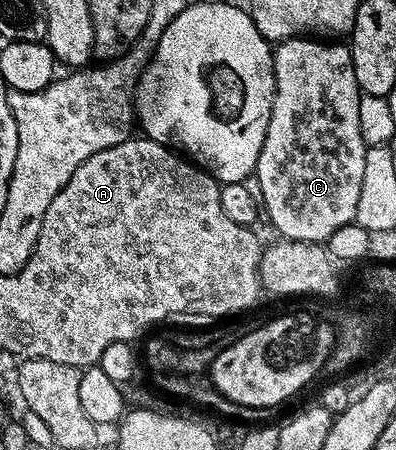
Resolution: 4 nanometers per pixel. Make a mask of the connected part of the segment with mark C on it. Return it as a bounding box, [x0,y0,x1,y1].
[254,37,369,243]

